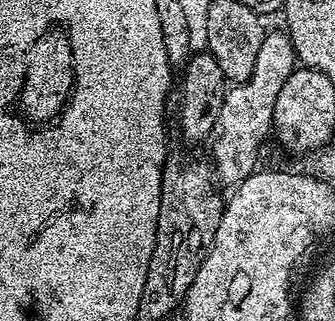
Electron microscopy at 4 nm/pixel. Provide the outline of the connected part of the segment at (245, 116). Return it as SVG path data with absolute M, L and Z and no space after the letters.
M283 31L266 32L253 73L245 82L234 84L226 90L209 145L213 155L211 156L213 167L220 180L223 178L240 183L258 168L259 147L272 132L278 94L281 93L282 86L296 65L297 60L290 36Z

